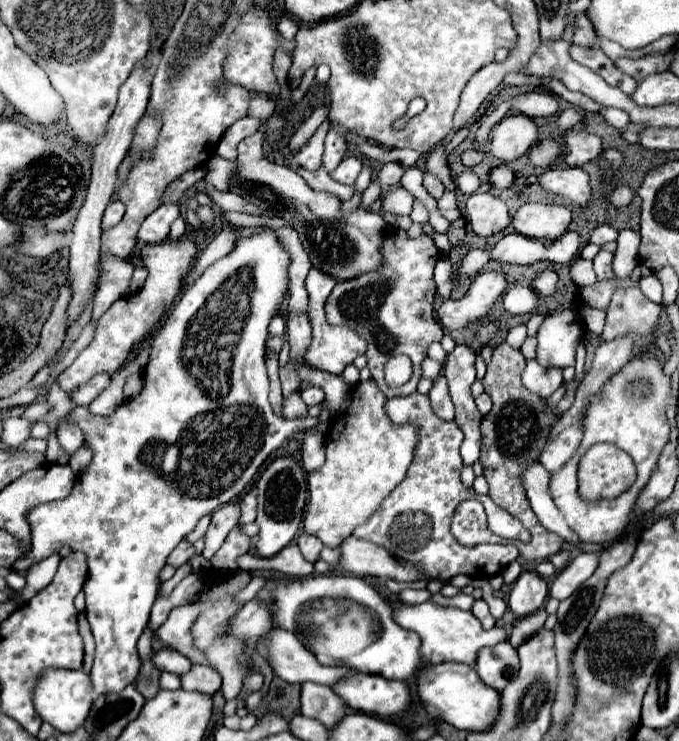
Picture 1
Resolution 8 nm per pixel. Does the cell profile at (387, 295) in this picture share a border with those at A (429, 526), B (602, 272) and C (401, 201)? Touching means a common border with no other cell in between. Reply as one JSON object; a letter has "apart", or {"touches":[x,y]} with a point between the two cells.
{"A":{"touches":[401,396]},"B":"apart","C":"apart"}

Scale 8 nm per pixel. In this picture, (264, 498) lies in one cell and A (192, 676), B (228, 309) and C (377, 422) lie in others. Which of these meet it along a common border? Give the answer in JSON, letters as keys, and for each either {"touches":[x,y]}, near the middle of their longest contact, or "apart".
{"A":"apart","B":{"touches":[257,474]},"C":{"touches":[306,500]}}

